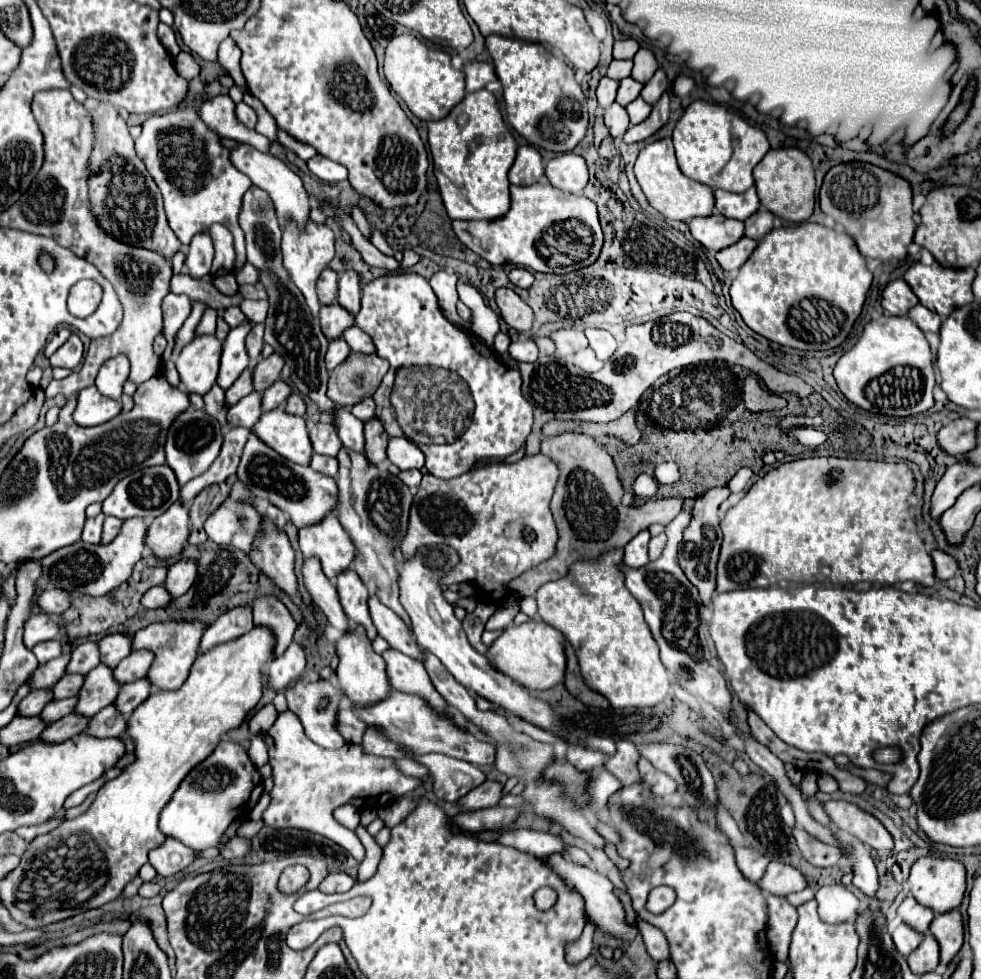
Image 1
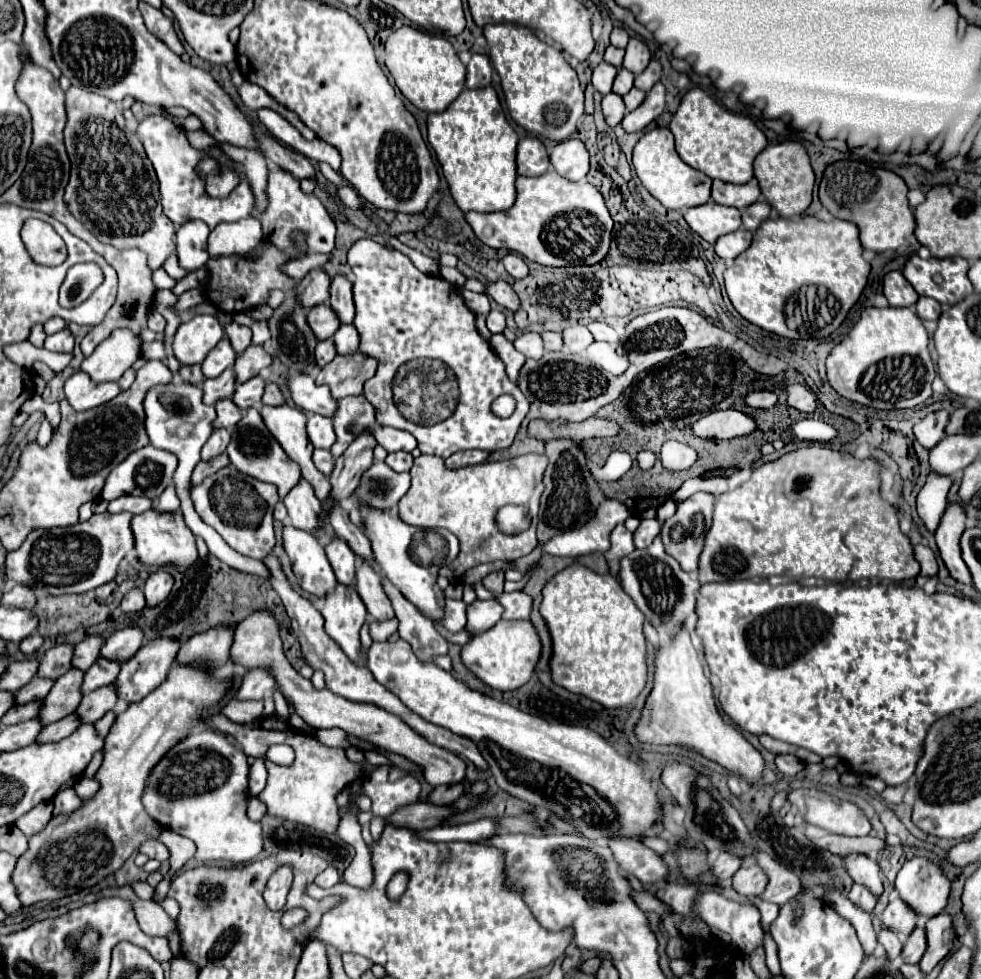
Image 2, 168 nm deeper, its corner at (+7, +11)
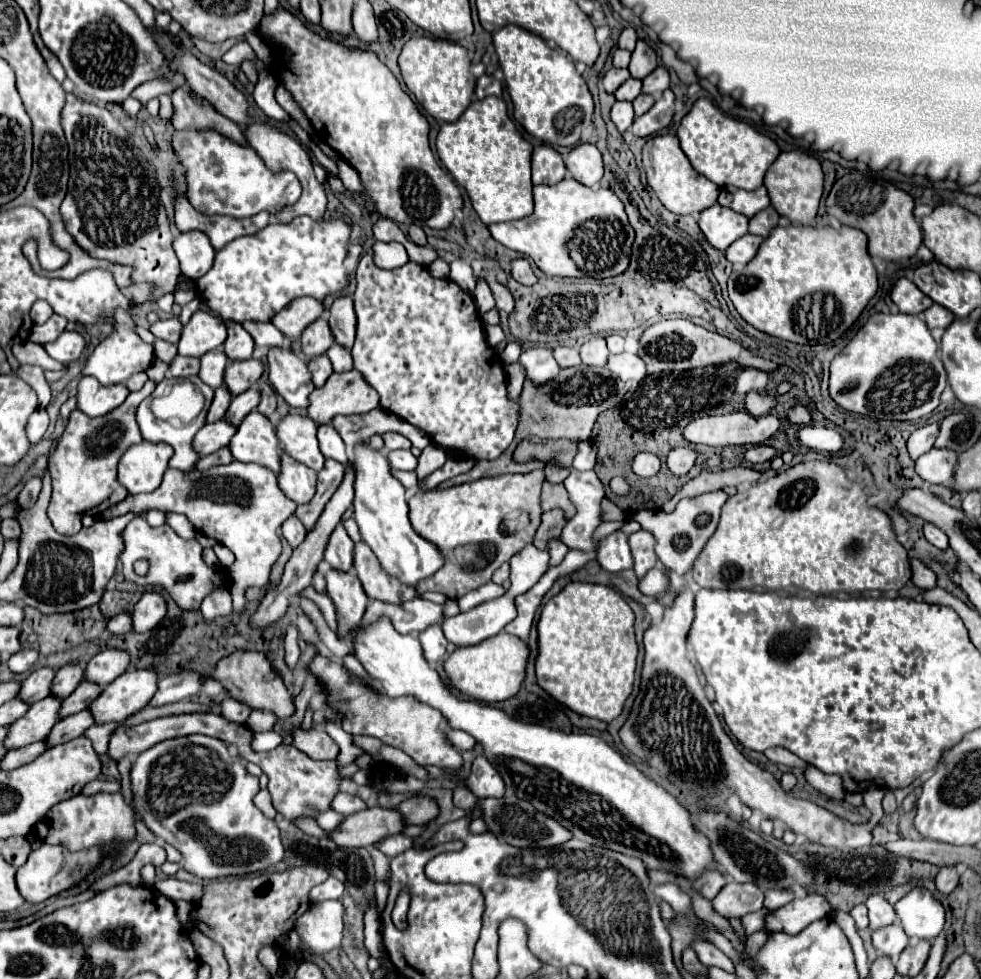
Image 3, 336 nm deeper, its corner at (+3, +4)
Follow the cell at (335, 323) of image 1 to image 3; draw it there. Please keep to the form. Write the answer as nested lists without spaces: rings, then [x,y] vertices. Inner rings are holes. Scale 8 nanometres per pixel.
[[[320,317],[318,321],[314,321],[302,333],[302,353],[308,359],[318,357],[318,355],[324,355],[330,349],[332,343],[334,343],[334,337],[330,335],[328,321],[324,317]]]

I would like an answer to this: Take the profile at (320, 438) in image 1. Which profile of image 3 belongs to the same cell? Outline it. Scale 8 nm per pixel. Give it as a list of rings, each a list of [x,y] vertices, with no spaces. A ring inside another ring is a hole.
[[[330,423],[318,427],[318,441],[320,441],[320,451],[324,453],[324,457],[330,457],[342,465],[348,463],[344,441],[340,439],[338,431]]]

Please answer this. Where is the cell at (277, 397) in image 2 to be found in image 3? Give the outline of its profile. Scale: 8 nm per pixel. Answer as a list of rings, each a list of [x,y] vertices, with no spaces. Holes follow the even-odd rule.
[[[260,383],[260,403],[258,403],[258,411],[266,417],[270,417],[276,409],[276,393],[268,383]]]

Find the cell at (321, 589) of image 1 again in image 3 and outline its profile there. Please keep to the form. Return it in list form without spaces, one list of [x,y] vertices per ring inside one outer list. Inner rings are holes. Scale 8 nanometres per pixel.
[[[290,515],[284,523],[282,523],[282,531],[284,531],[284,537],[286,541],[292,545],[292,547],[298,547],[304,537],[306,537],[306,531],[304,531],[304,525],[300,523],[300,519],[296,515]]]

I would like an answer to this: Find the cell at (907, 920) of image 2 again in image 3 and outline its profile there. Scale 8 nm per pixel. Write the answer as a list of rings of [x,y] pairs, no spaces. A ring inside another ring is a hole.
[[[894,923],[890,927],[874,931],[872,933],[872,945],[878,953],[892,957],[892,961],[896,961],[898,955],[902,953],[902,949],[908,945],[908,937],[906,937],[904,929],[900,927],[900,923]]]

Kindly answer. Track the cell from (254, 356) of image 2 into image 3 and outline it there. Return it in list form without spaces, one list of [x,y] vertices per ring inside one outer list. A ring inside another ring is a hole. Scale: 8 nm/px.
[[[256,359],[234,361],[226,367],[226,373],[224,373],[226,389],[230,391],[232,397],[236,397],[246,389],[250,389],[250,385],[254,385],[262,377],[262,373],[264,373],[264,365]]]

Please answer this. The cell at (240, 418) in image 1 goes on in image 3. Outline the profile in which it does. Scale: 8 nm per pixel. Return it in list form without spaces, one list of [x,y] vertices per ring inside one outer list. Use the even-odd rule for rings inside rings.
[[[224,419],[204,425],[194,437],[194,449],[198,449],[202,455],[214,453],[214,451],[226,447],[234,433],[236,433],[236,427],[228,425]]]

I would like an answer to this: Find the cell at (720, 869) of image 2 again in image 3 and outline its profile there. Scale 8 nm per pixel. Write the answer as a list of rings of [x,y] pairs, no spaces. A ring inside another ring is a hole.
[[[708,871],[692,883],[692,889],[704,899],[714,899],[724,883],[726,883],[726,875],[722,871]]]

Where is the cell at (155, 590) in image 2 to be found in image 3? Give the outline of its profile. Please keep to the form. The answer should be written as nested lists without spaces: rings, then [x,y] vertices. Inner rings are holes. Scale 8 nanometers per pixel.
[[[144,593],[132,609],[132,631],[146,633],[154,629],[166,615],[166,601],[158,593]]]

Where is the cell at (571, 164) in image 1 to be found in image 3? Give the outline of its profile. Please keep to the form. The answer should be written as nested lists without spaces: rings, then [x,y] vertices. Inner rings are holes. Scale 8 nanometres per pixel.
[[[580,143],[572,147],[572,151],[566,157],[566,167],[576,181],[588,187],[598,187],[604,175],[602,155],[596,149],[596,145],[590,145],[590,143]]]

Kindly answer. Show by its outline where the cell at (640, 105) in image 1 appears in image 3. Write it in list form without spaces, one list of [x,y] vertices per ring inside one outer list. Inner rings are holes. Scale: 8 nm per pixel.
[[[642,93],[642,95],[638,95],[636,99],[634,99],[634,113],[636,113],[636,117],[638,115],[644,115],[652,105],[654,105],[654,101],[656,101],[656,97],[654,95],[646,95],[646,93]]]

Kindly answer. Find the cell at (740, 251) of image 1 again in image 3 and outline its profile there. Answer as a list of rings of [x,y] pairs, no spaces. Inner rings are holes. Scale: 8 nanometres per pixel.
[[[748,233],[748,235],[740,237],[738,241],[734,241],[734,243],[726,249],[724,255],[726,255],[726,259],[728,259],[730,263],[742,263],[742,265],[746,265],[746,263],[756,255],[760,243],[762,243],[762,237]]]

